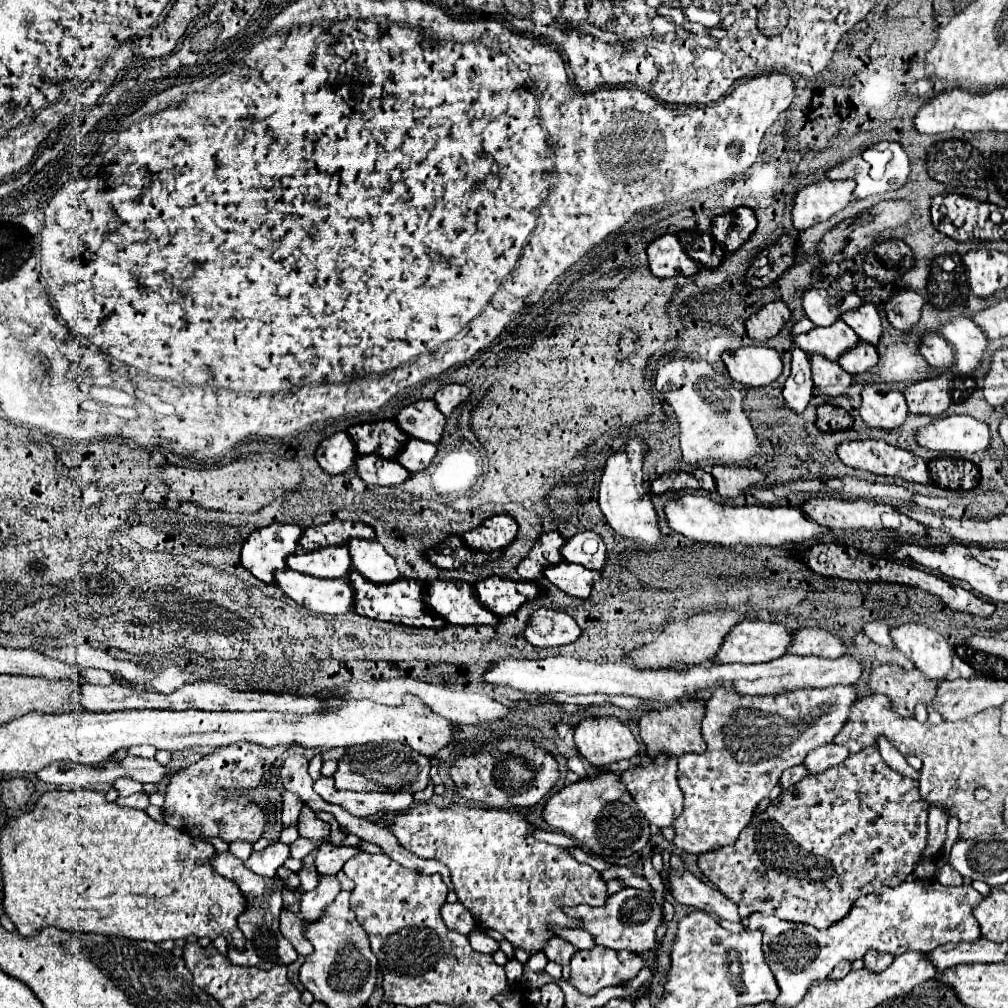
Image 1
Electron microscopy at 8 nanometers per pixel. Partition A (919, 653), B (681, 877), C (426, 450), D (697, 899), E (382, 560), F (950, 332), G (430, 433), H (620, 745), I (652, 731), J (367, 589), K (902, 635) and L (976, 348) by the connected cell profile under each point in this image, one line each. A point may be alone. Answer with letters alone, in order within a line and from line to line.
A K
B D
C
E
F L
G
H
I
J

